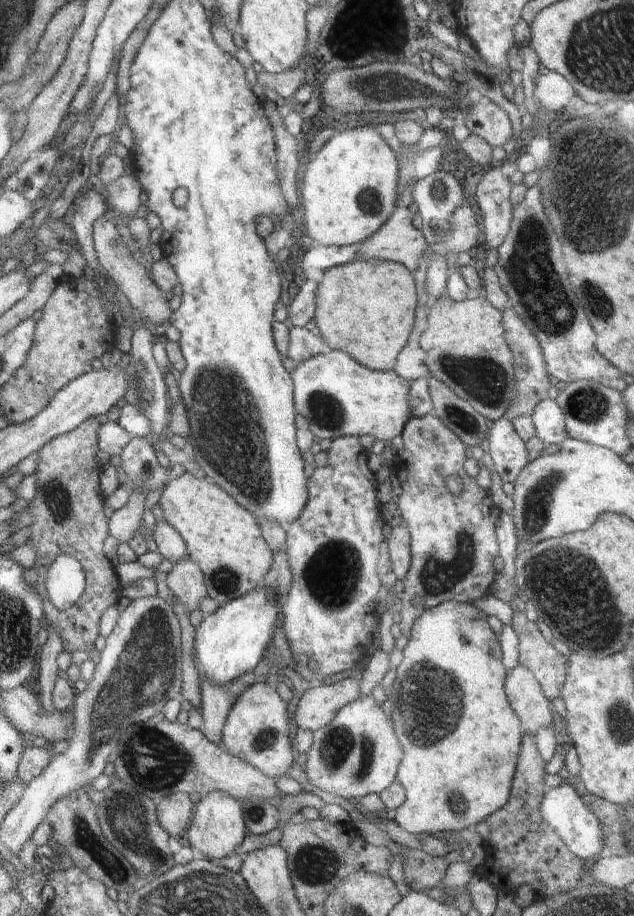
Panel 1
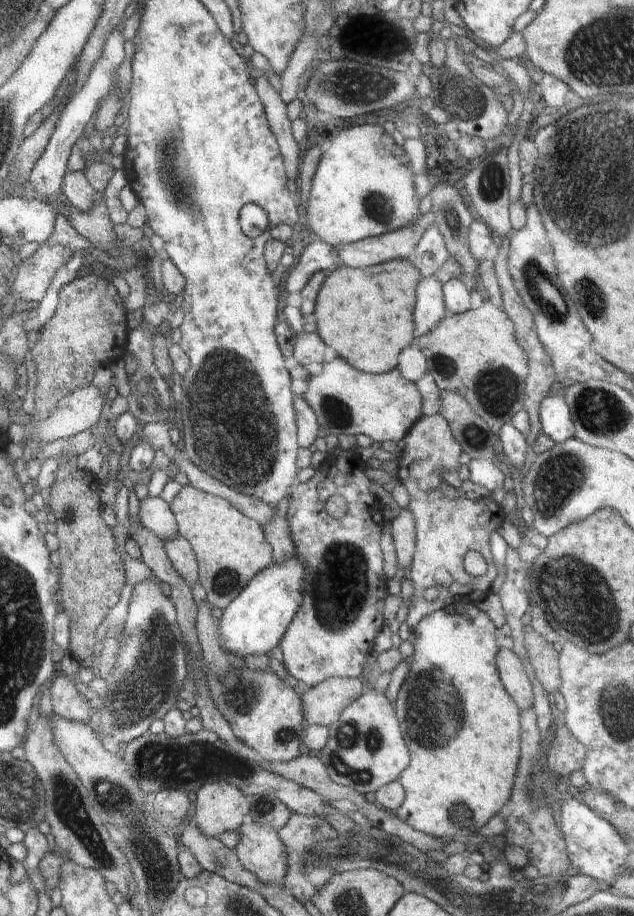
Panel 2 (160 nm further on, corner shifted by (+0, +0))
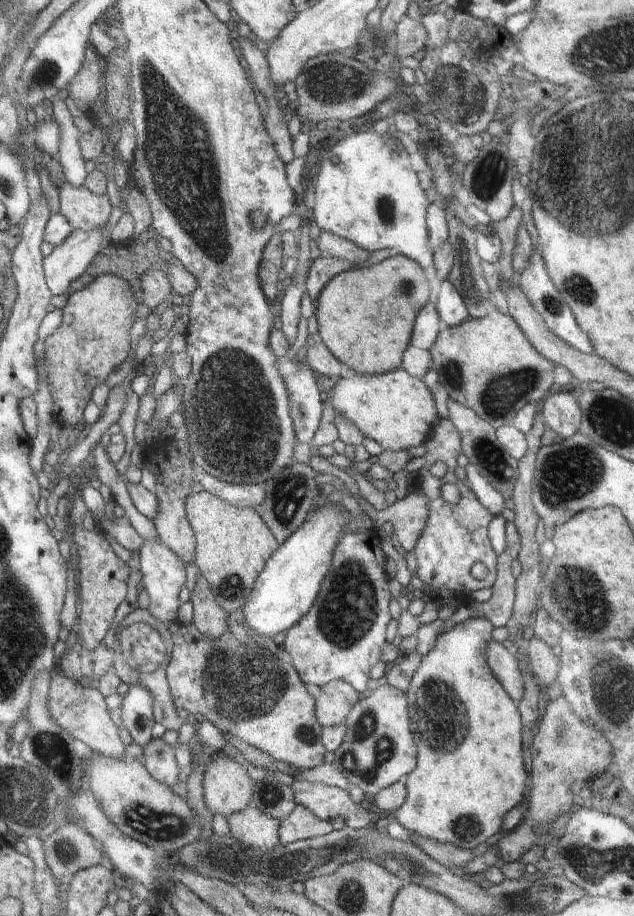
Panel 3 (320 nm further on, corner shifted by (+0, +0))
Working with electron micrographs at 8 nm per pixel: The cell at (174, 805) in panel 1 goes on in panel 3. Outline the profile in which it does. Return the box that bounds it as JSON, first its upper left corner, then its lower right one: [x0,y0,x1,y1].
[142,737,179,788]

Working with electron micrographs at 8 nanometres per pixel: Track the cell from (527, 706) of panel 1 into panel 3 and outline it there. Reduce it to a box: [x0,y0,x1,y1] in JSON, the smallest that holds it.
[485,639,524,703]

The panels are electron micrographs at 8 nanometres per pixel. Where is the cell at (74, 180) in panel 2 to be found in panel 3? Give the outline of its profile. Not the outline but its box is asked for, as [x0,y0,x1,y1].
[52,94,88,187]

